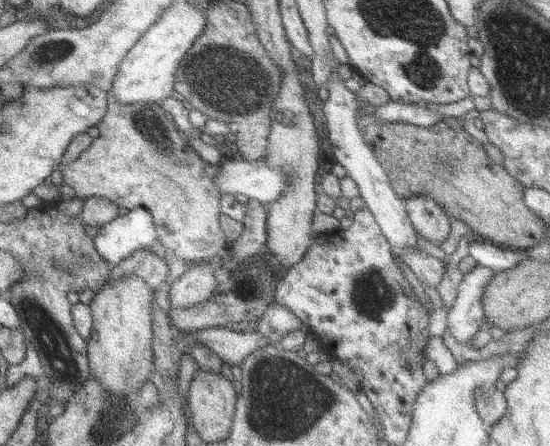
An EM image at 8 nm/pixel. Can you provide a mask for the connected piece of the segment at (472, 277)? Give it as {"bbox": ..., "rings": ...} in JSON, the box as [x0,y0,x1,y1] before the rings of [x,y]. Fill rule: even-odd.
{"bbox":[446,265,492,346],"rings":[[[476,265],[461,277],[454,302],[449,306],[446,316],[448,333],[460,345],[467,346],[480,329],[484,319],[480,298],[492,275],[490,269]]]}

